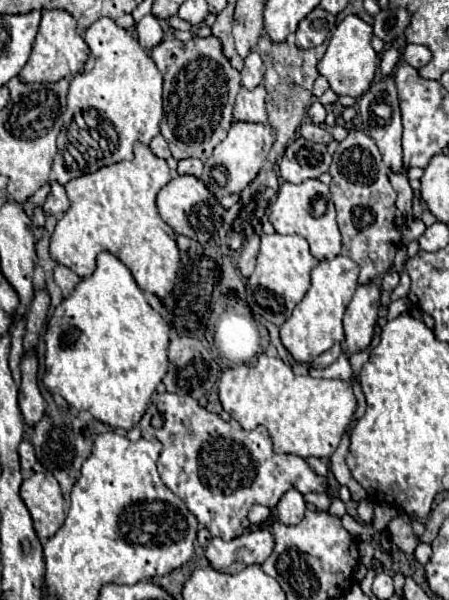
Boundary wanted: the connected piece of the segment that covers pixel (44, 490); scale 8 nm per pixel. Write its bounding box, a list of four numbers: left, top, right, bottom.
[20,473,66,541]

